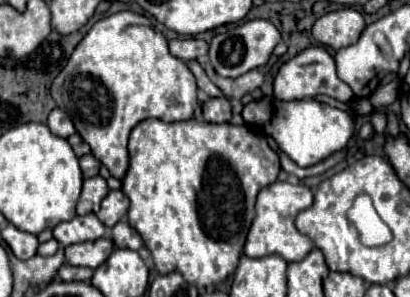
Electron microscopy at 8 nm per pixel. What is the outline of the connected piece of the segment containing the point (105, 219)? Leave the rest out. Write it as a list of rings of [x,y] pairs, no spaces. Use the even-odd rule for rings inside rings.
[[[110,190],[108,196],[102,200],[102,208],[98,212],[98,220],[104,226],[112,228],[120,220],[126,218],[128,208],[130,208],[130,200],[124,196],[124,192],[122,190]]]

